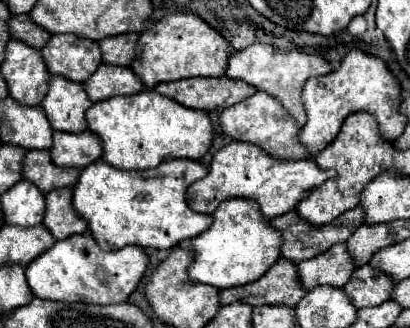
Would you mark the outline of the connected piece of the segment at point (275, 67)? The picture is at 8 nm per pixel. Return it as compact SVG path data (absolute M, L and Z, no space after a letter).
M258 42L258 44L252 44L252 46L244 48L244 50L238 50L230 56L226 76L234 78L234 80L244 80L244 82L256 86L258 90L264 90L270 96L278 98L282 102L282 106L296 118L296 122L300 126L304 126L306 124L306 110L304 110L304 104L302 104L302 88L304 88L308 78L328 74L330 70L332 70L330 62L326 62L320 56L304 54L298 48L280 50L276 46Z

